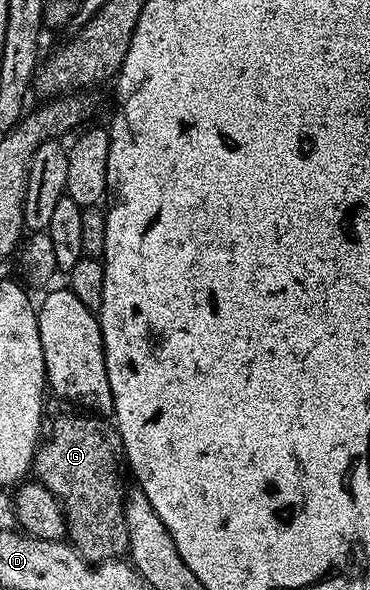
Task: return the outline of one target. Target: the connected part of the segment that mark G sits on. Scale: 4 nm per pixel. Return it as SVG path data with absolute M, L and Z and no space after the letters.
M75 414L79 416L59 416L56 418L55 421L51 424L51 433L46 433L45 439L40 443L39 447L35 450L35 462L33 465L33 476L38 483L43 484L45 487L51 491L52 494L59 499L59 503L63 505L63 516L67 520L67 530L69 533L69 543L71 547L76 548L84 558L89 562L102 562L104 560L118 560L120 558L126 557L128 555L127 551L127 543L129 542L129 530L127 529L127 523L125 522L125 487L123 488L123 472L125 476L125 468L124 465L121 463L121 457L123 456L123 439L119 437L119 430L115 427L114 423L110 419L107 418L100 418L98 415L95 414Z

